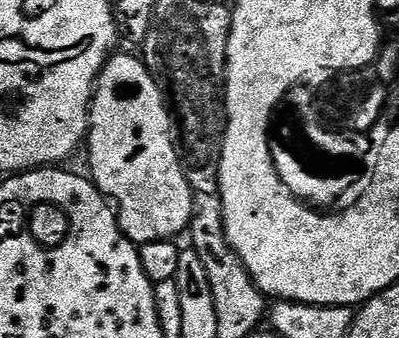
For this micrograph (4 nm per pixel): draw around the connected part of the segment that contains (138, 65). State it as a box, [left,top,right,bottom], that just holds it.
[89,54,195,242]

